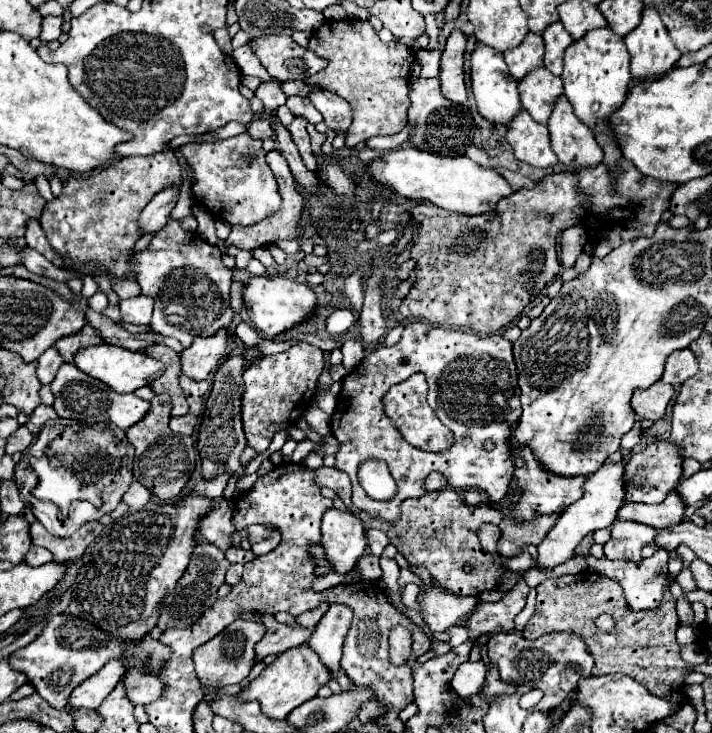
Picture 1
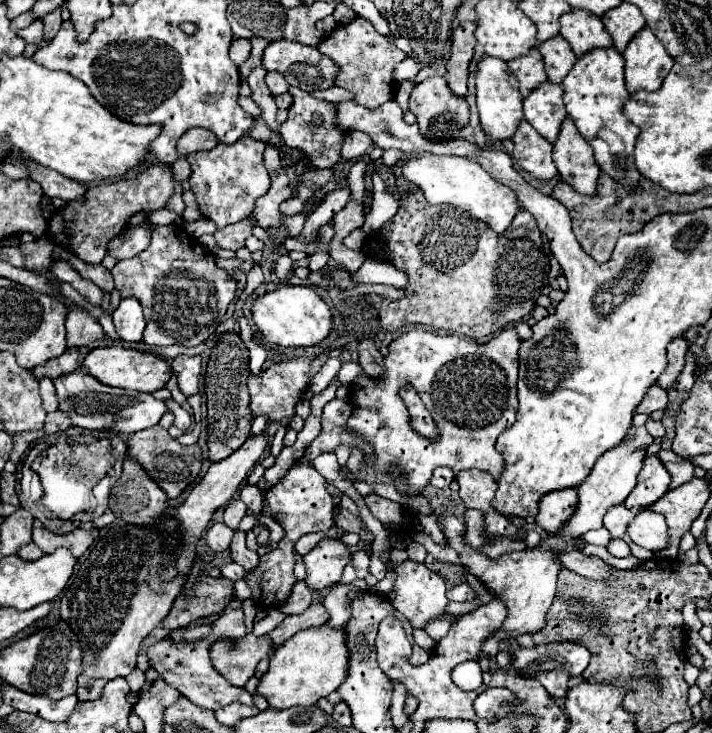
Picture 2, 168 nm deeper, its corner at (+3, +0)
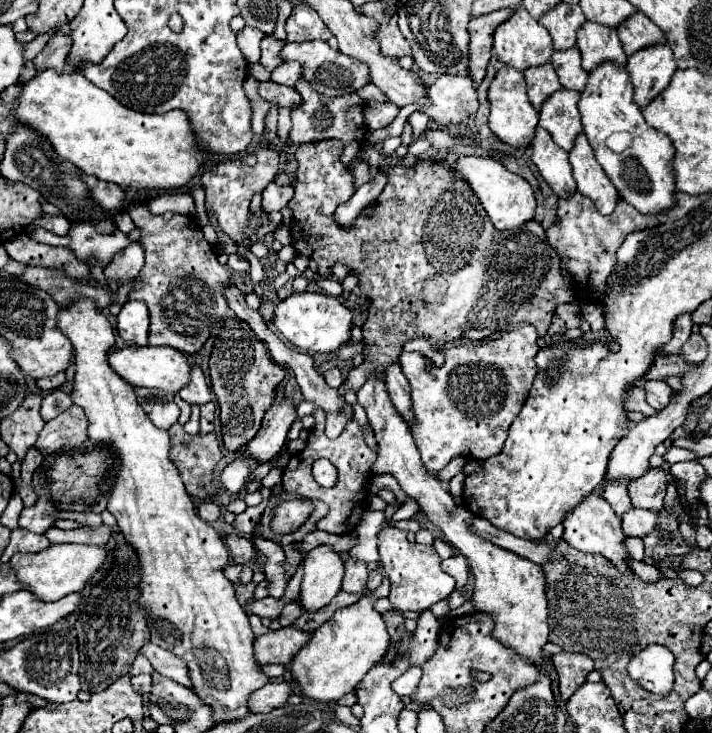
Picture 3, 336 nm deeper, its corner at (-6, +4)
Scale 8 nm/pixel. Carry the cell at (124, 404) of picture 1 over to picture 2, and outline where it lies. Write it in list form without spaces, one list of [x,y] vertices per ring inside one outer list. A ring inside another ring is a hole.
[[[77,368],[69,374],[55,378],[53,384],[57,388],[59,410],[65,412],[75,426],[83,426],[89,430],[99,428],[99,430],[109,430],[109,432],[123,436],[123,434],[145,430],[157,424],[159,418],[167,412],[165,404],[161,400],[155,400],[151,394],[101,384],[91,374],[87,374],[83,368]]]

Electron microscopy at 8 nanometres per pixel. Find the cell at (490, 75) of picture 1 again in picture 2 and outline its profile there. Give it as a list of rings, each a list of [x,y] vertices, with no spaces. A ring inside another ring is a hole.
[[[483,56],[477,64],[475,88],[477,88],[477,108],[479,108],[483,132],[493,140],[511,138],[519,122],[523,120],[523,108],[521,108],[523,98],[519,94],[517,78],[513,78],[507,62],[501,62],[499,58],[493,58],[493,56]]]

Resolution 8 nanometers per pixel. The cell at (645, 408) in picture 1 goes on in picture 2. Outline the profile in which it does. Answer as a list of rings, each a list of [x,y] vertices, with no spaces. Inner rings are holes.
[[[651,386],[649,394],[643,398],[643,402],[637,406],[637,412],[651,414],[653,410],[665,410],[667,406],[667,390],[661,386]]]

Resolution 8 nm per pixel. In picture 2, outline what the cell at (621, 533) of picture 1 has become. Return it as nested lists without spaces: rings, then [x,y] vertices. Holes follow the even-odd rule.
[[[623,504],[621,506],[613,506],[613,510],[609,510],[605,514],[605,526],[611,532],[611,538],[623,538],[627,534],[629,522],[637,516],[637,510],[629,510]]]

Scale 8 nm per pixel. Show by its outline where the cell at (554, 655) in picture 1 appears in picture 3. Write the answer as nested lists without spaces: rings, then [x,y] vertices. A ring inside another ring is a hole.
[[[560,652],[552,656],[552,662],[560,678],[560,694],[564,702],[586,682],[586,676],[594,670],[594,662],[586,654]]]

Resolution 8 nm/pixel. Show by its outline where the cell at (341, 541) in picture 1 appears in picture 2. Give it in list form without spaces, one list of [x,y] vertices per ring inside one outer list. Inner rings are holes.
[[[323,538],[309,554],[303,556],[303,562],[307,566],[305,582],[313,586],[315,592],[337,584],[349,558],[349,546],[341,538]]]

